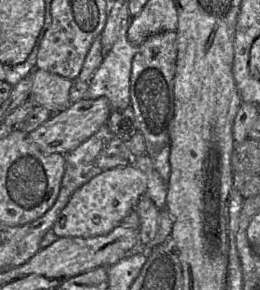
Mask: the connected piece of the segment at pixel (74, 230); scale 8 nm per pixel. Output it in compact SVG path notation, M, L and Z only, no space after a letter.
M133 164L100 173L77 189L56 219L52 230L60 237L102 236L120 225L147 189L146 174Z

